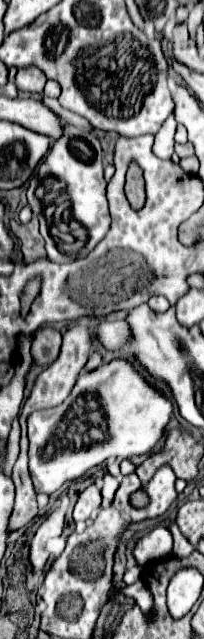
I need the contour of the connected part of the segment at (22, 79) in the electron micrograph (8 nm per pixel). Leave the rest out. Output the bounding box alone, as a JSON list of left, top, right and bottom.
[16,66,46,94]

